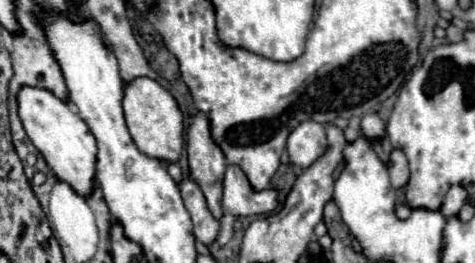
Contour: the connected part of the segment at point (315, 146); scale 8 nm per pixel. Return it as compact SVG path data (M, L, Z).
M301 121L287 137L287 153L291 157L291 163L301 169L319 159L323 155L323 149L327 149L325 125L317 121Z

